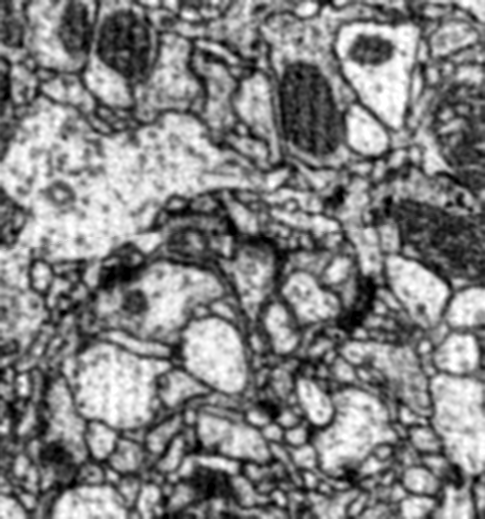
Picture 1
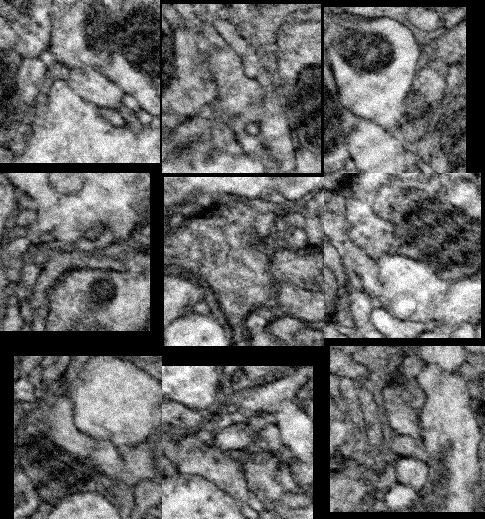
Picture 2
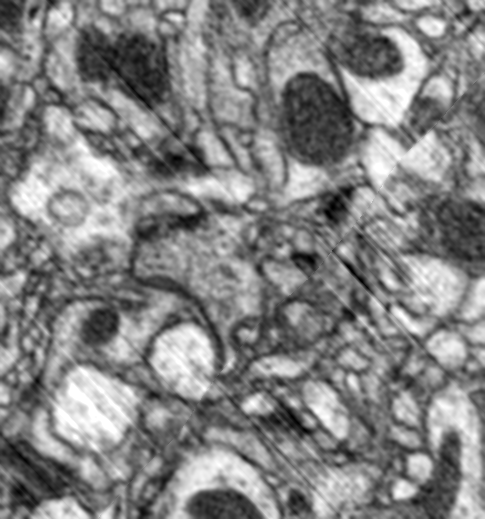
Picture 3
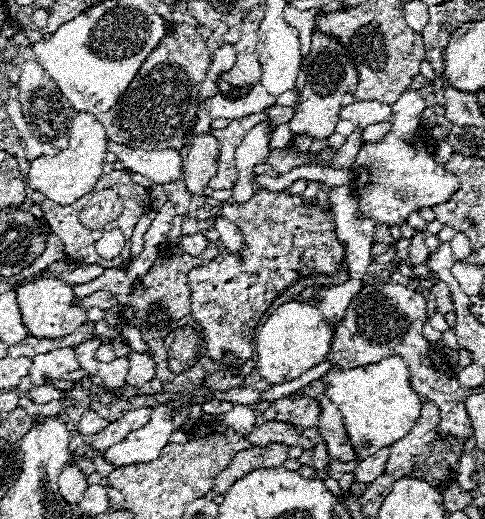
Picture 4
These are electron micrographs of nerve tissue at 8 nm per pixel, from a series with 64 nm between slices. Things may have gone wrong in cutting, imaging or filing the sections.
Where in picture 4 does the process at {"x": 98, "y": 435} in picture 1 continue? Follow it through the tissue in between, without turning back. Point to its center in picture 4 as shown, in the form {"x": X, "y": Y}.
{"x": 366, "y": 471}

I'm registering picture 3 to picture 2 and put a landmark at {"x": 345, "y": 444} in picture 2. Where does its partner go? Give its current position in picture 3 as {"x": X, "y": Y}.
{"x": 350, "y": 438}

